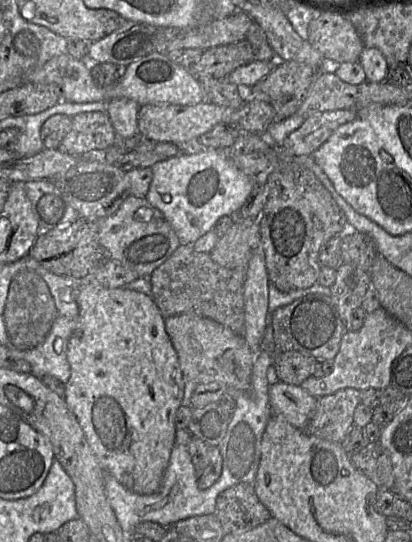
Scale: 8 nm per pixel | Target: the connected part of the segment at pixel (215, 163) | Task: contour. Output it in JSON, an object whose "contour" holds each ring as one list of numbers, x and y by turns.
{"contour":[[227,150,180,153,157,162,151,169,153,177,145,198,162,212,181,244,193,244,212,230,220,217,236,214,253,189,253,178,235,165]]}

